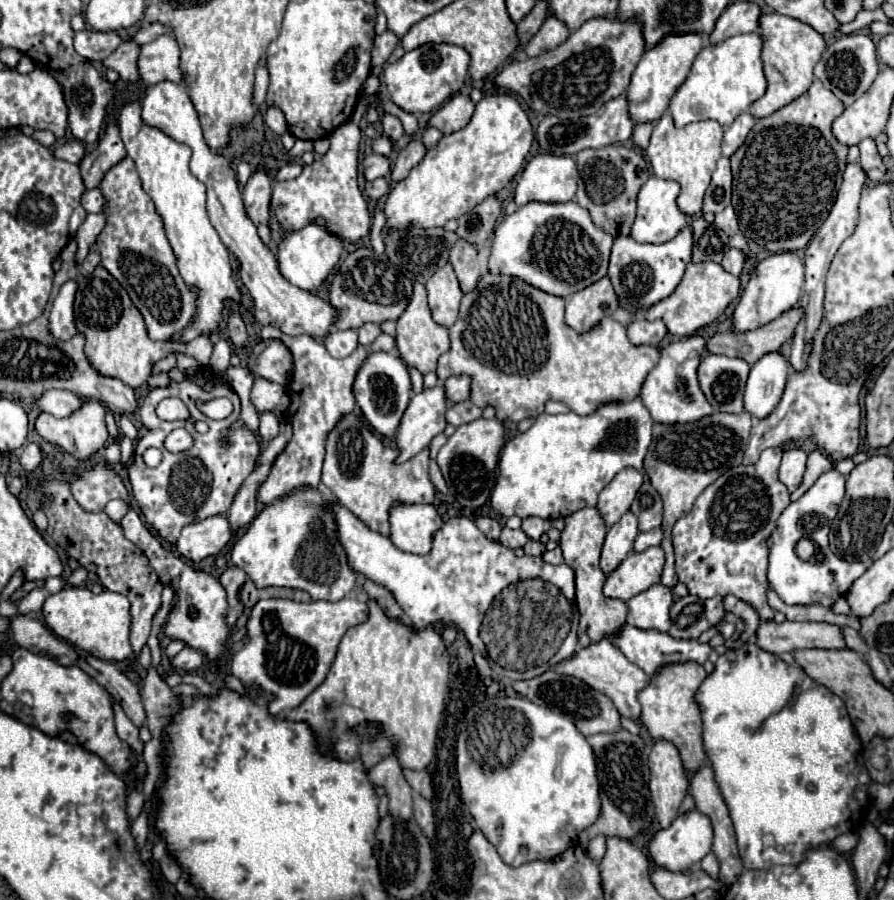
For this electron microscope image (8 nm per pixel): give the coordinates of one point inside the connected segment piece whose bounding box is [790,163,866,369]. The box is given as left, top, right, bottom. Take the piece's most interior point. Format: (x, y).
(843, 218)

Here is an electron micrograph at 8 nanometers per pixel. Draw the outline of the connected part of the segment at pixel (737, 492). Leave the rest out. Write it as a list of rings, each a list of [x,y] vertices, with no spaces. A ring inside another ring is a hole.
[[[766,449],[754,465],[740,465],[720,475],[712,485],[708,485],[696,499],[692,511],[676,521],[672,531],[674,553],[676,553],[676,575],[688,587],[690,595],[700,599],[710,599],[716,595],[736,595],[758,609],[762,619],[772,619],[774,611],[766,603],[766,567],[768,567],[768,539],[776,529],[776,521],[782,511],[790,505],[790,493],[778,481],[782,449]]]

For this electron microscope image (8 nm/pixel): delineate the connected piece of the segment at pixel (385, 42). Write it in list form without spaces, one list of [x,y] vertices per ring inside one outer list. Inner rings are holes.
[[[386,31],[374,39],[372,47],[372,73],[380,73],[386,59],[392,55],[394,47],[398,45],[398,37],[392,31]]]

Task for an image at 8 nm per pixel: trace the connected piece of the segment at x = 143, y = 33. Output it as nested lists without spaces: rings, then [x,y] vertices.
[[[144,25],[136,35],[134,35],[134,41],[138,43],[138,45],[144,45],[144,43],[148,43],[148,41],[154,41],[158,35],[162,35],[162,33],[170,33],[172,29],[170,27],[164,27],[164,25]]]

